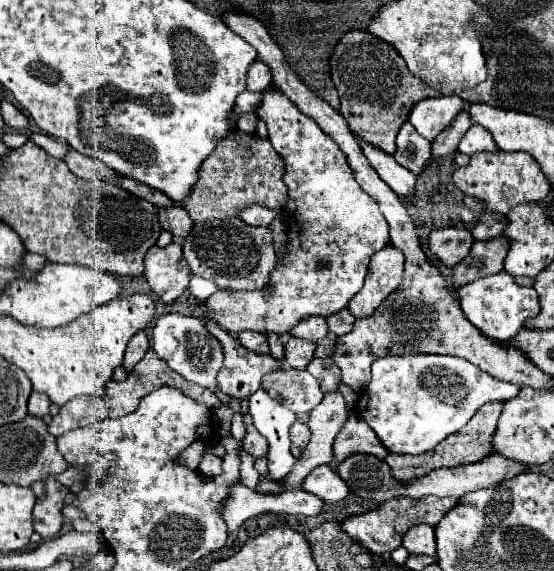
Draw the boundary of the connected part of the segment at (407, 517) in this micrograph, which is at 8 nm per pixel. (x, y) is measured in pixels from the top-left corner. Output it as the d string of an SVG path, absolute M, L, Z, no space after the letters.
M394 498L388 500L386 504L380 506L380 510L376 512L368 512L368 514L360 514L360 516L352 516L346 522L342 522L342 530L358 544L362 544L362 548L366 548L370 554L384 554L384 552L392 552L402 544L402 536L416 524L430 524L436 526L442 516L454 508L456 500L454 498L422 498L422 500L410 500L410 498Z

